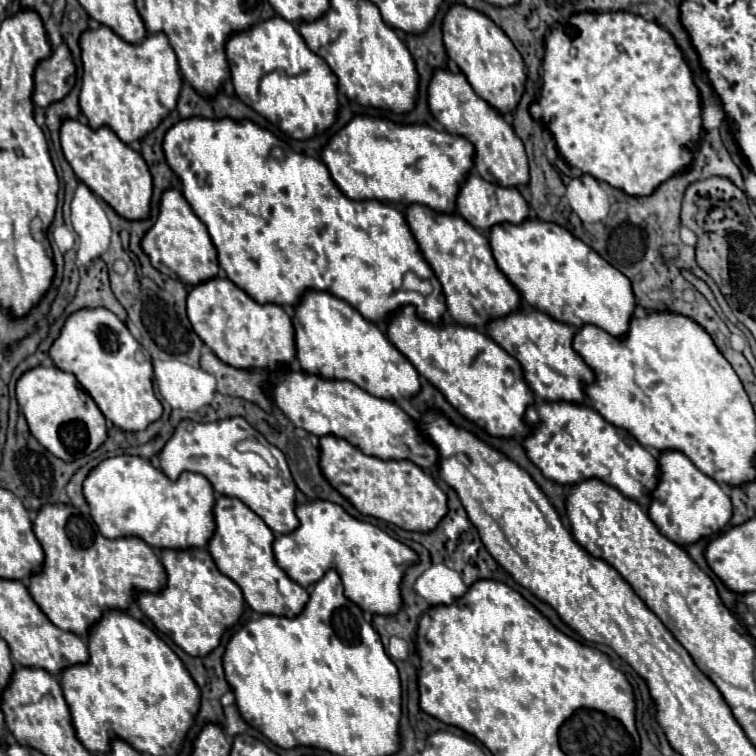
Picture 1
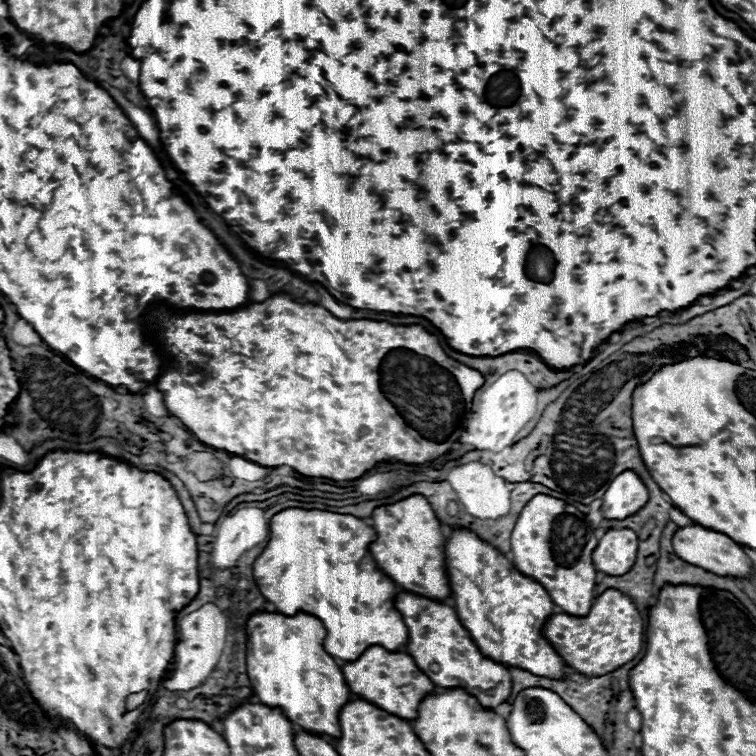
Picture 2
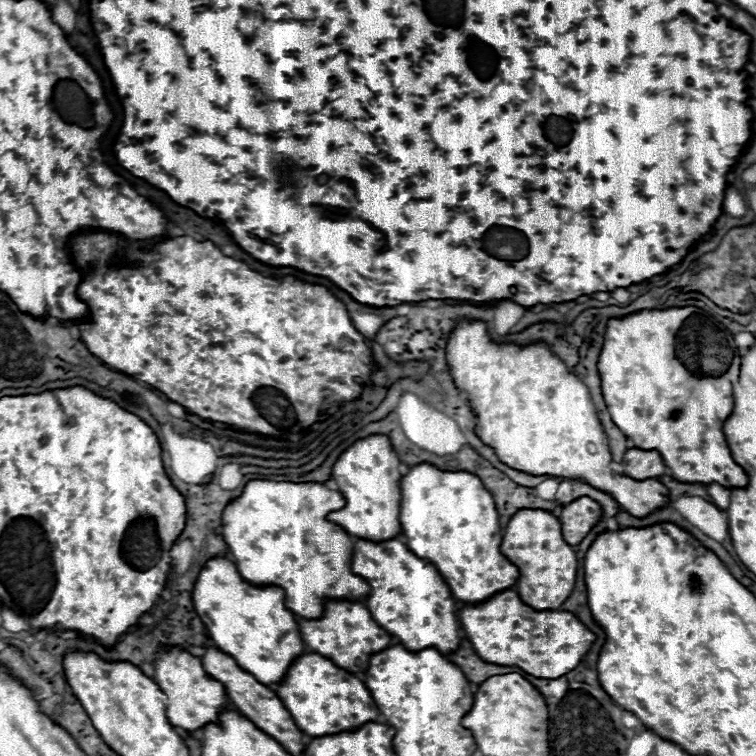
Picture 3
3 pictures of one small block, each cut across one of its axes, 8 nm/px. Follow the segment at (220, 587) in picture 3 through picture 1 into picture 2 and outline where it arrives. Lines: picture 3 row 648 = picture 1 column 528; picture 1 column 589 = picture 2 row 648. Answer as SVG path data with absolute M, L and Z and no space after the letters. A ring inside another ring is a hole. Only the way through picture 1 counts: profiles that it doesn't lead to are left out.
M256 612L246 622L246 672L252 692L264 706L280 708L292 724L306 732L340 736L338 712L352 692L336 660L324 650L324 624L314 616L284 616L278 612Z

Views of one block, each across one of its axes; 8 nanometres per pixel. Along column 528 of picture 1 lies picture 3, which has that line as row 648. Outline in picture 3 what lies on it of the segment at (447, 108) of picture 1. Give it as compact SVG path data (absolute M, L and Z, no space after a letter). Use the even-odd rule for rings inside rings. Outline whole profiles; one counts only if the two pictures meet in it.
M170 650L162 656L156 658L154 662L154 676L158 686L162 688L162 692L168 696L168 720L170 724L184 728L186 732L194 732L204 728L210 722L220 722L218 714L220 710L228 708L230 700L228 694L224 692L224 686L218 680L212 680L212 676L208 676L204 672L204 666L200 662L200 658L184 652L184 650Z

